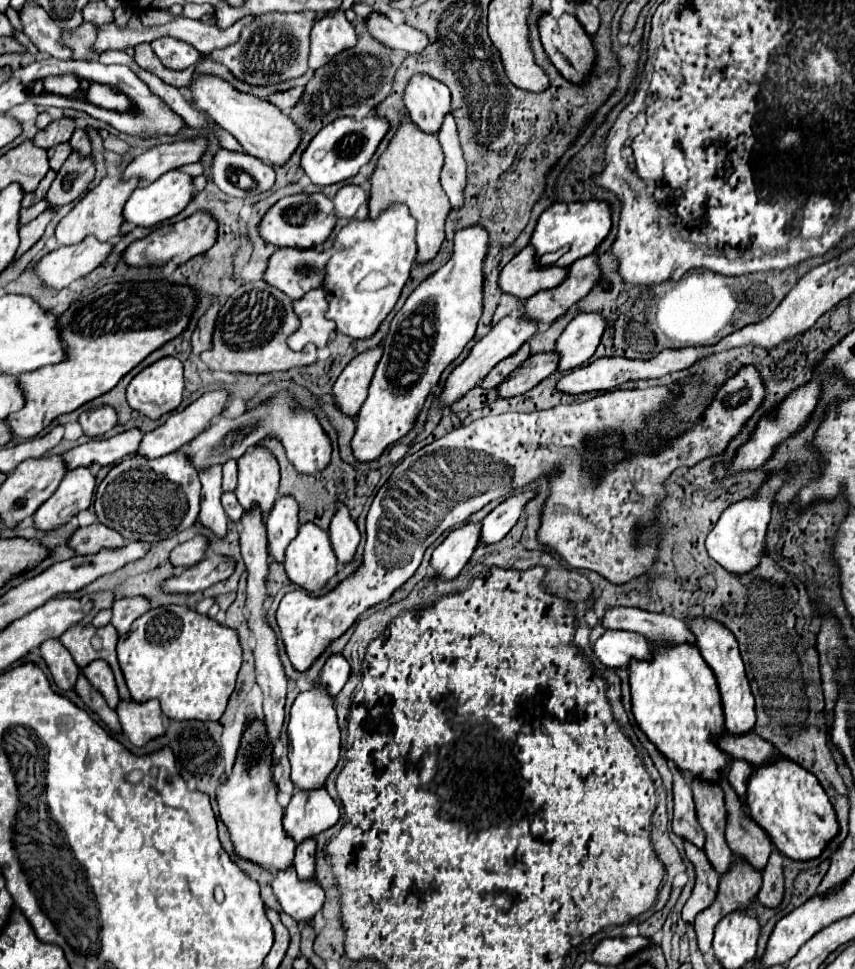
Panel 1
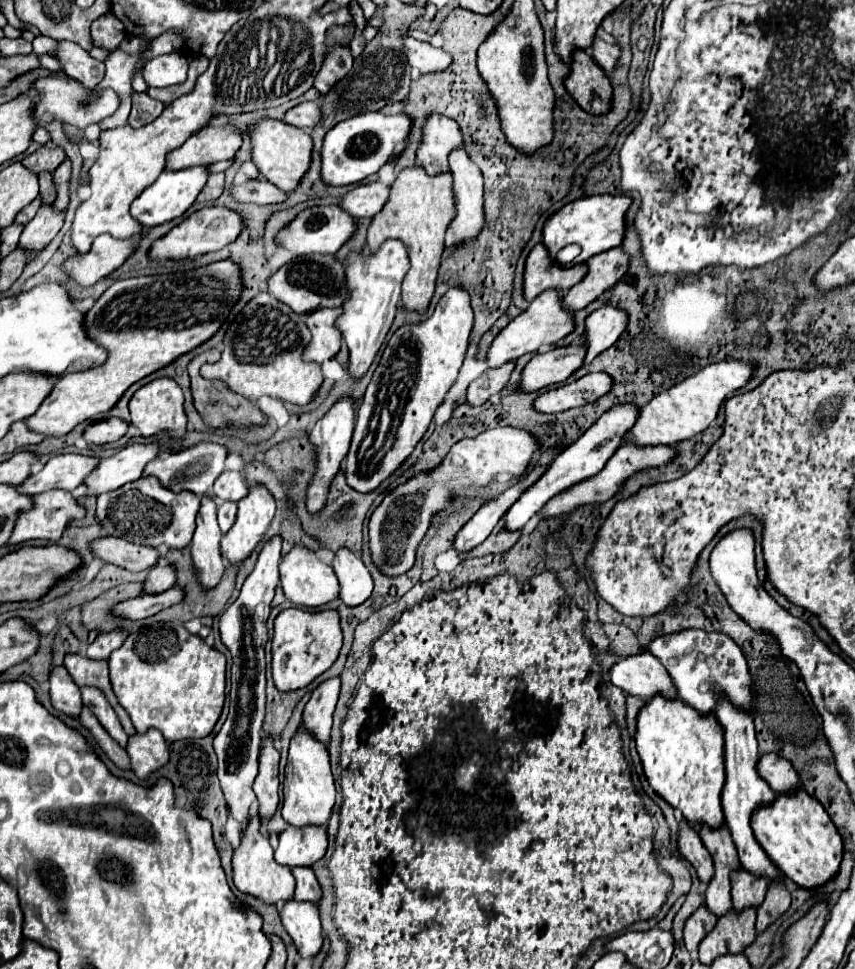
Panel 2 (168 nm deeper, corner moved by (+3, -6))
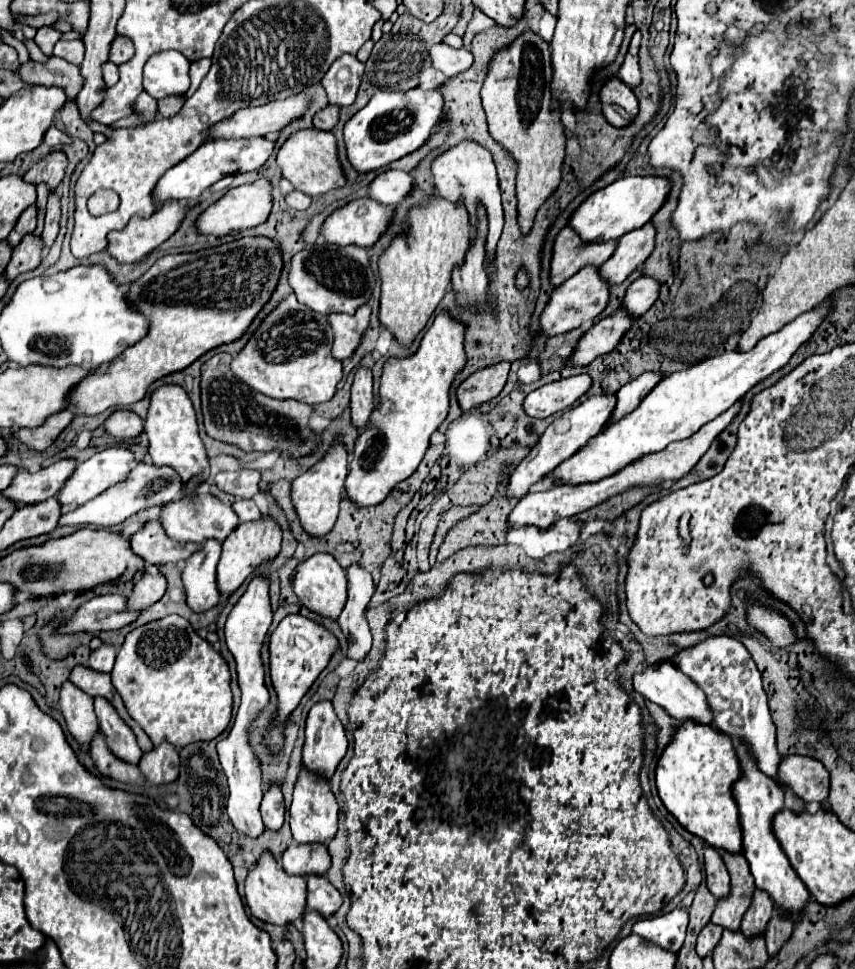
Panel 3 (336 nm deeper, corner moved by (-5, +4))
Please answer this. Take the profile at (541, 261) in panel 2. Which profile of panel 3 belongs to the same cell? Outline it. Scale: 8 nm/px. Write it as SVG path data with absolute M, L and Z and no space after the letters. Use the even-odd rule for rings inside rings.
M563 227L553 243L553 257L549 271L551 285L561 285L587 265L601 267L613 255L615 245L617 241L583 243L571 227Z

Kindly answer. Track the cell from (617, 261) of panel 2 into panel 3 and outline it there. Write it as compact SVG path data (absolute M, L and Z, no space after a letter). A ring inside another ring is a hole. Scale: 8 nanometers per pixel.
M651 223L629 231L617 241L615 253L599 267L599 275L609 283L617 285L627 279L631 271L643 265L643 261L651 255L655 245L655 229Z

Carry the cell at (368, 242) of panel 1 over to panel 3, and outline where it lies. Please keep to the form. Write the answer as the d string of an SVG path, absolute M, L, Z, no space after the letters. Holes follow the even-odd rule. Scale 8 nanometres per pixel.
M359 365L351 385L351 417L357 429L365 429L373 407L373 373L371 367Z

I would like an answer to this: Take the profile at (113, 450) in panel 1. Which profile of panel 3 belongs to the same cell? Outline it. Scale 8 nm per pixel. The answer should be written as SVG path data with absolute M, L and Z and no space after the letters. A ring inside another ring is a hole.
M69 457L69 459L57 461L49 467L43 467L37 473L29 473L29 471L21 469L3 493L5 493L5 497L13 499L15 503L23 503L23 505L45 501L61 491L67 477L73 475L77 465L79 463Z

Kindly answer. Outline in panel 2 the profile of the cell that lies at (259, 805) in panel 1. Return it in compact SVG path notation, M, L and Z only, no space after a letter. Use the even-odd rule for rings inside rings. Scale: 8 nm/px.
M257 815L251 817L249 827L243 831L243 839L239 849L233 853L233 883L241 893L247 893L251 897L261 899L265 905L277 905L293 899L295 891L295 879L291 875L289 867L277 865L273 859L273 849L269 843L269 837L259 831L261 821Z

